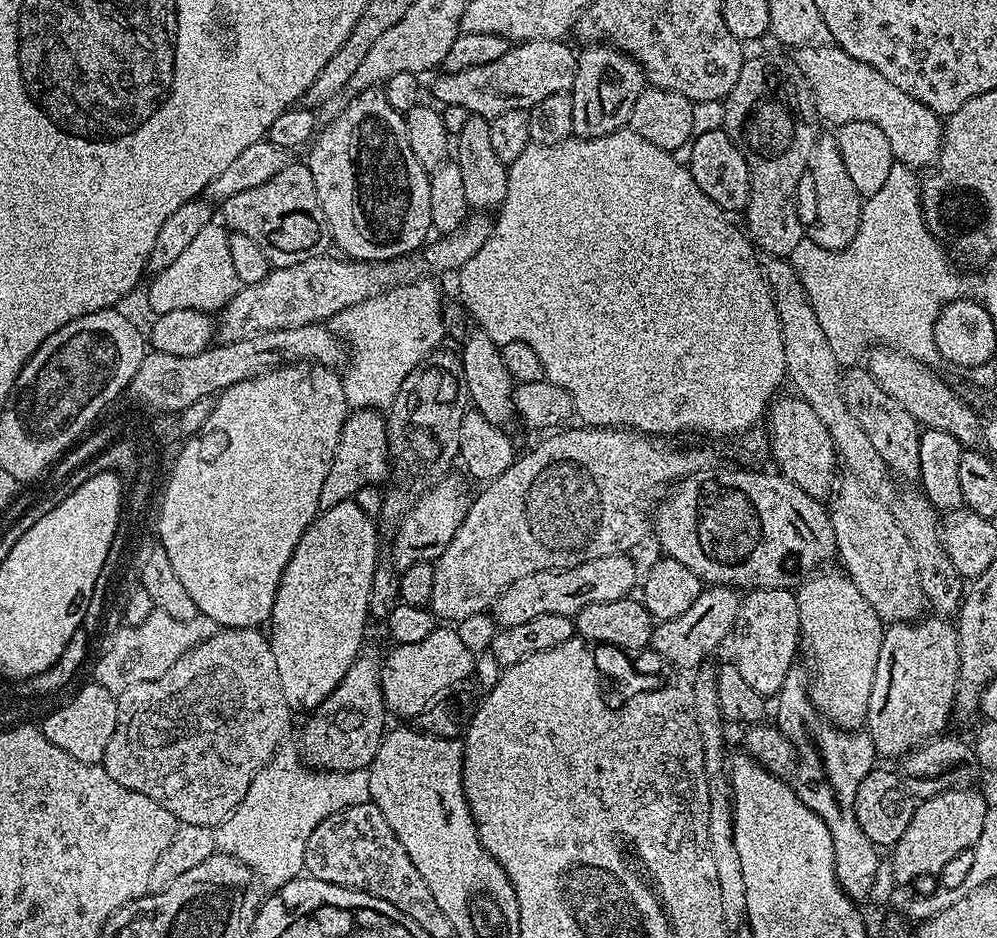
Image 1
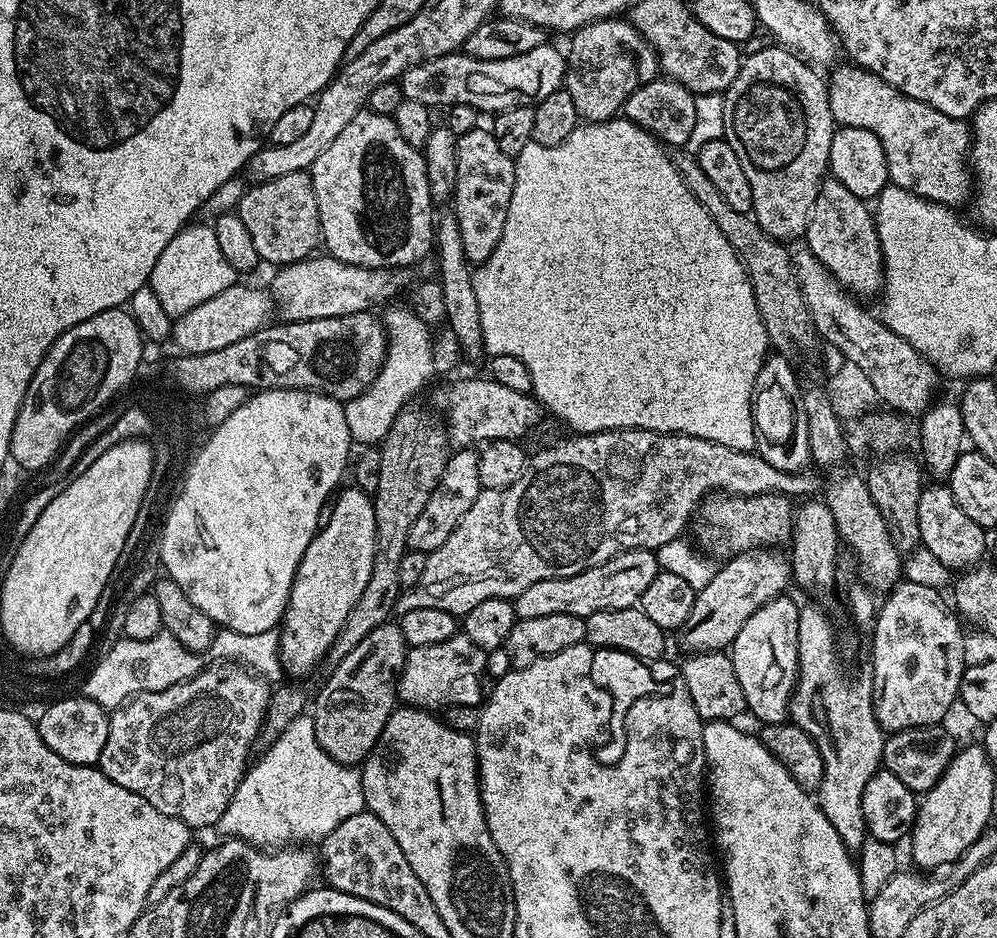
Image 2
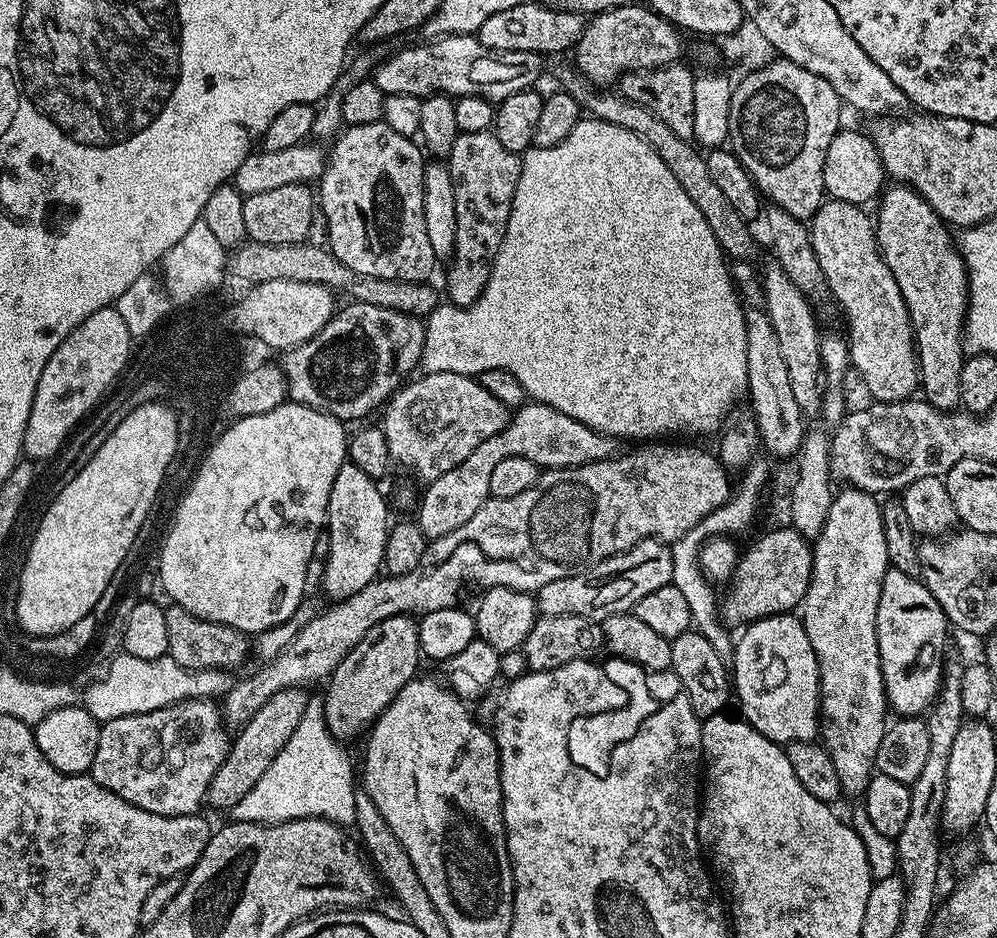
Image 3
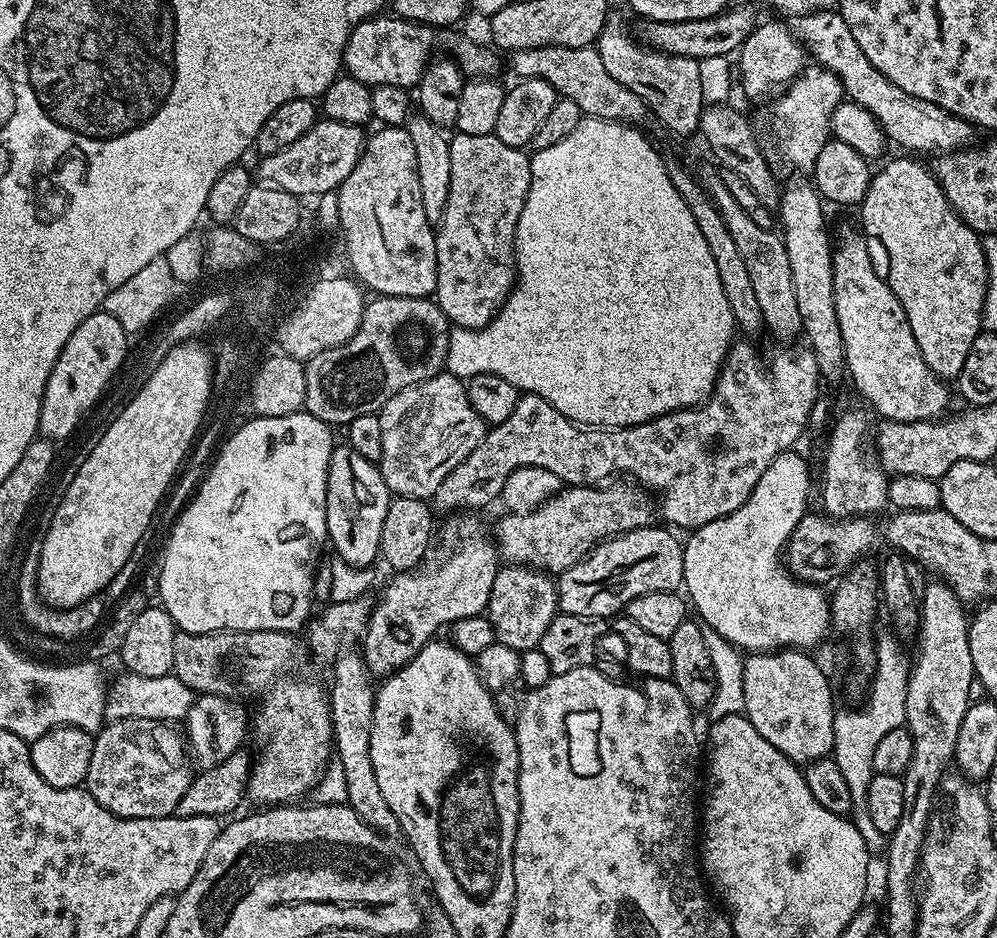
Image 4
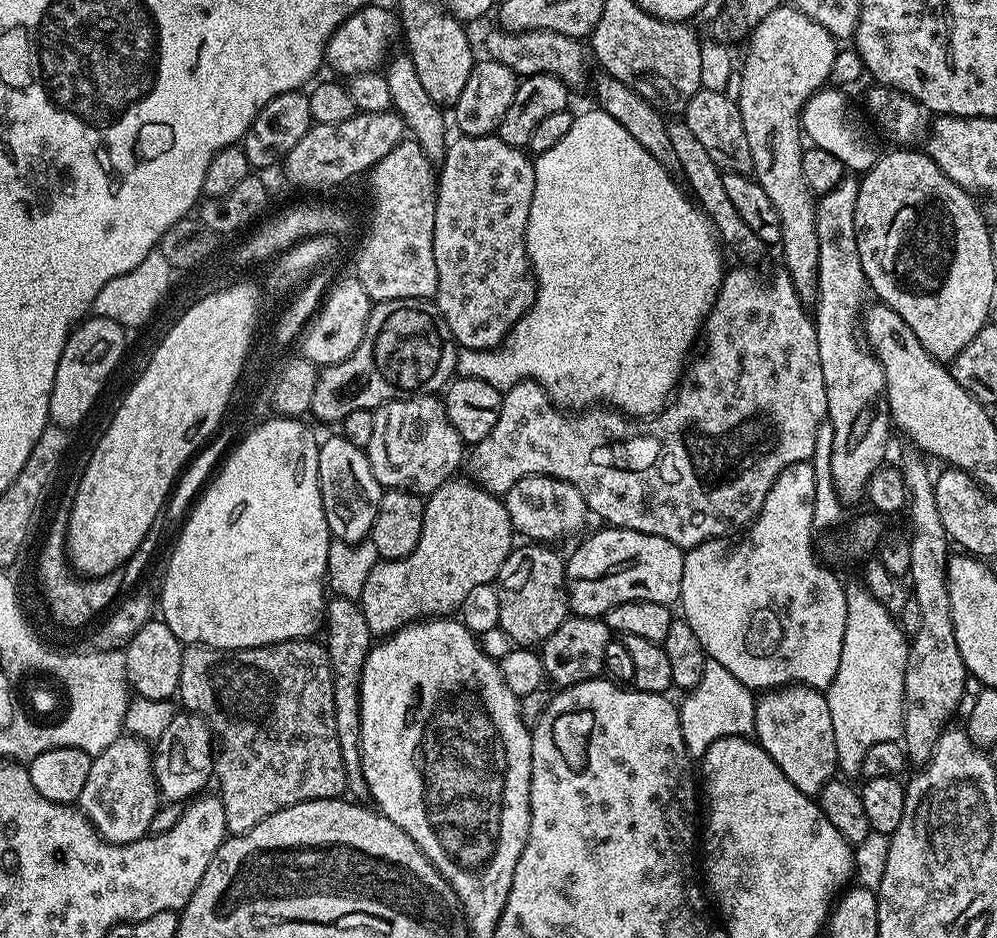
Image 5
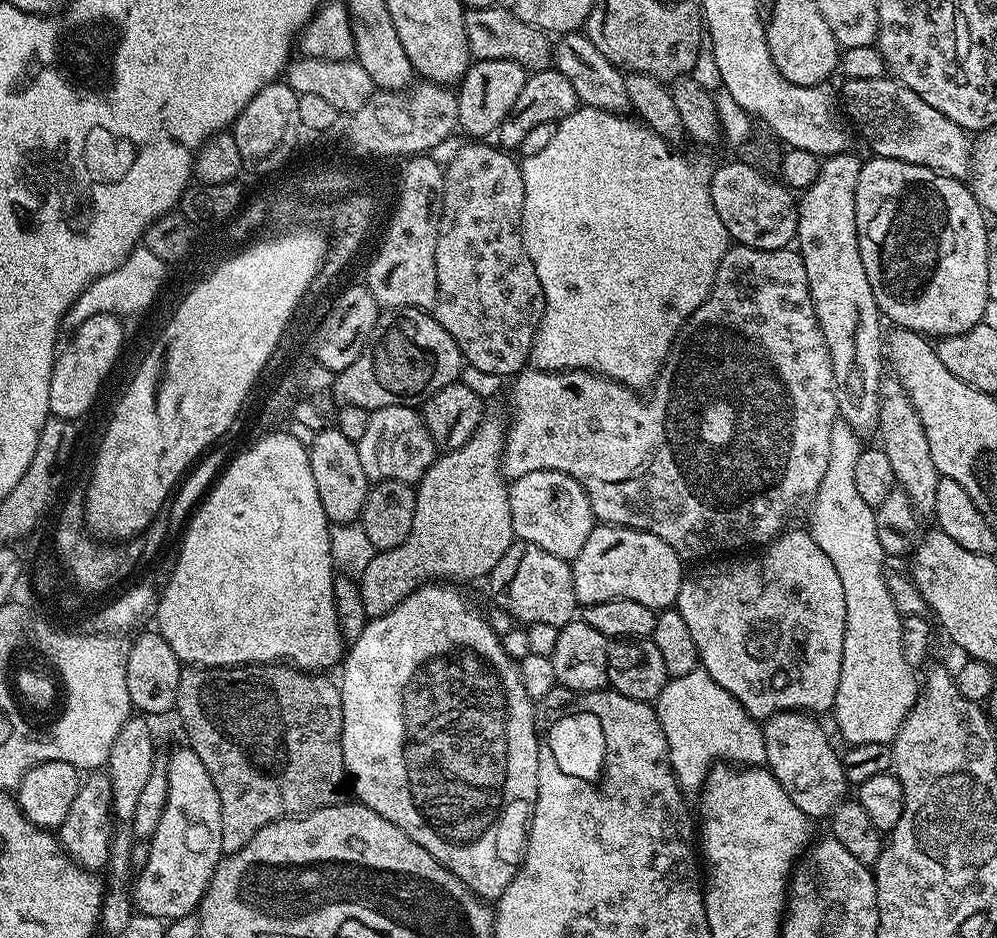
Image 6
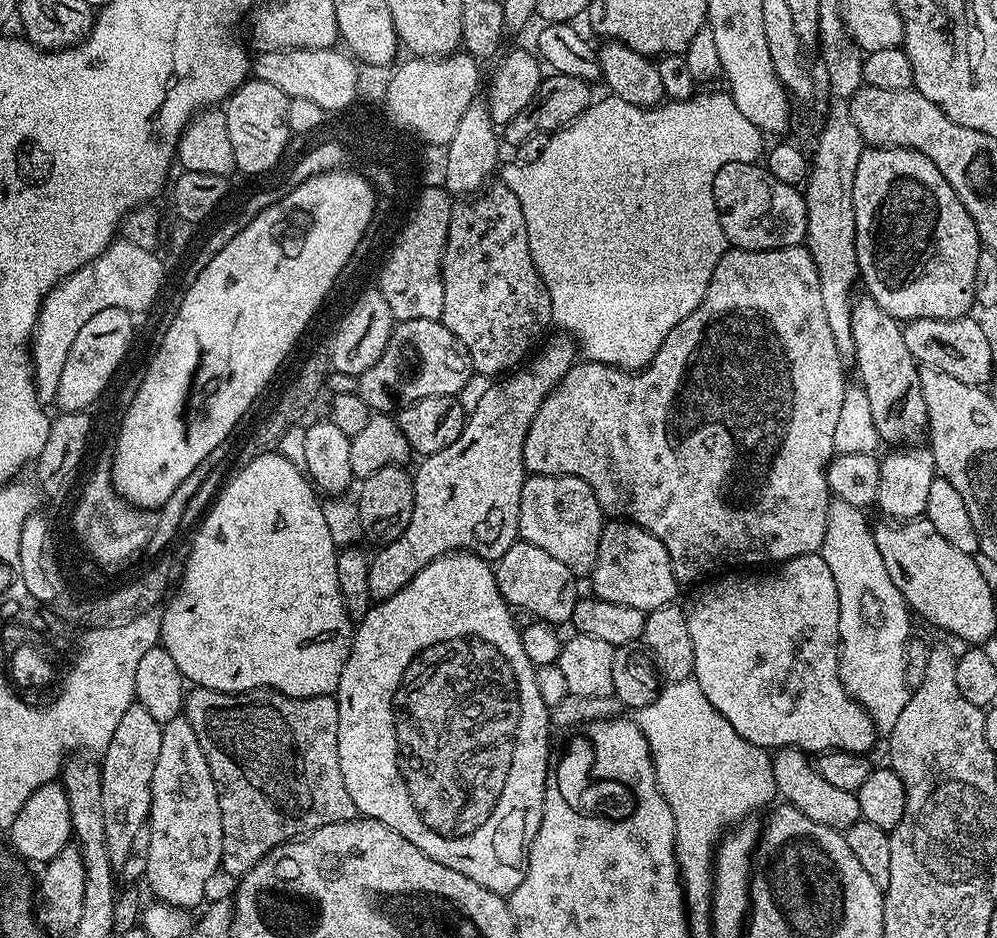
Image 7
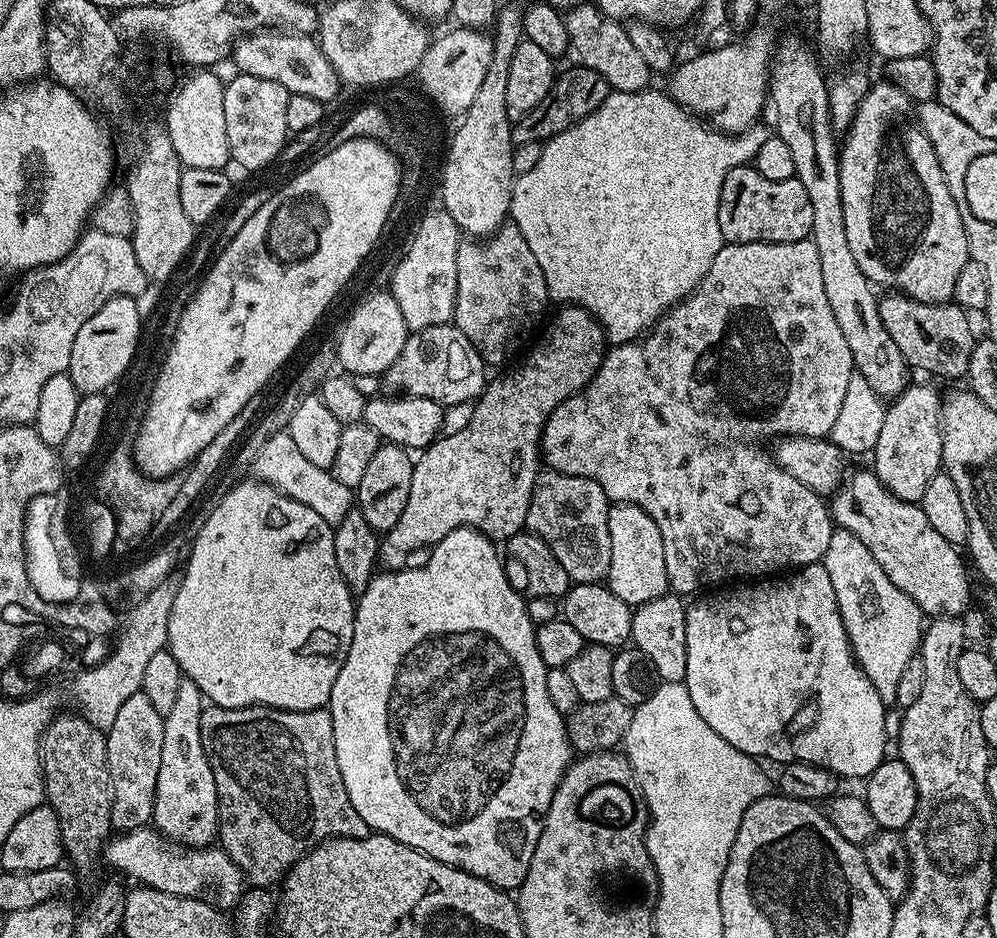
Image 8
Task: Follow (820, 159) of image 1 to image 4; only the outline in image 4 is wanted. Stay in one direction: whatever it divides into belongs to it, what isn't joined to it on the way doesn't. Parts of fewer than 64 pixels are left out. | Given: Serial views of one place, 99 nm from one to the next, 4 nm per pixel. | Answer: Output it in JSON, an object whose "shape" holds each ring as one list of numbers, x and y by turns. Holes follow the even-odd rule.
{"shape":[[856,232,837,239,832,254,834,310,842,330,847,375,850,380,852,376,853,386,872,403,871,411,884,420,918,422,943,417,949,411,949,385,926,366,902,302,890,290,887,279,876,273,869,241]]}

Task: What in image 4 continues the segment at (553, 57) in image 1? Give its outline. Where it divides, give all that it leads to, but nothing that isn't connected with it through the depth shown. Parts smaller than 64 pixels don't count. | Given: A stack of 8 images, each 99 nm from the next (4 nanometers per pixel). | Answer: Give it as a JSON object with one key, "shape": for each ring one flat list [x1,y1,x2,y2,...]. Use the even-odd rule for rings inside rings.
{"shape":[[377,14,371,20,364,20,348,36,344,47,344,63,347,75,358,78,358,82,375,86,398,86,409,90,415,89,420,83,422,74,433,59,436,47,441,44,449,48,451,59,455,60,460,71,468,78,492,78,497,75,500,60,491,47,483,48,464,36,459,36,456,30,440,30,431,28,428,24,413,24,395,15]]}

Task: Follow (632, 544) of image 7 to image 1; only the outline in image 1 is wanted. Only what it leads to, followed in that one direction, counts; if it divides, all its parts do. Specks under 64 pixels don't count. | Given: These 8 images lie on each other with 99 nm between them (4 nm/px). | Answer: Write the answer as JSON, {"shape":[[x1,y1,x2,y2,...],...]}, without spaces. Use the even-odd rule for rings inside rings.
{"shape":[[628,554,607,556,582,562,573,568,560,568,557,572,526,574,526,578,518,578,518,582,502,590,496,603,491,605,490,615,499,627,505,628,530,622,542,614,575,617,576,612,582,610,582,606,590,606,590,602,614,602,631,597,638,584,638,572,636,576,636,564,632,558]]}

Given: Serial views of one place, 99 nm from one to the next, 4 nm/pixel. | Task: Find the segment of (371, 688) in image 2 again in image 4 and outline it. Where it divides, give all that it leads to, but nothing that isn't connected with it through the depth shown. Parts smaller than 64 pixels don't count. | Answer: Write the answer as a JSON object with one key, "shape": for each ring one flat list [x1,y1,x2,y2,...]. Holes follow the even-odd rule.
{"shape":[[475,515,465,516,468,517,456,524,456,549,445,560,393,575,391,577,393,580,389,582,384,597,378,602,375,601,368,620,368,628,362,637,362,645,364,644,362,655,373,677,383,678,398,671,402,666,406,666,406,662,410,662,410,658,414,658,414,654,418,654,422,646,426,646,434,639,439,633,436,632,439,628,445,629,460,619,479,616,487,609,490,602,490,590,494,586,494,578,498,571,498,563,496,564,498,549,489,537,487,540,480,533,480,524,472,517]]}

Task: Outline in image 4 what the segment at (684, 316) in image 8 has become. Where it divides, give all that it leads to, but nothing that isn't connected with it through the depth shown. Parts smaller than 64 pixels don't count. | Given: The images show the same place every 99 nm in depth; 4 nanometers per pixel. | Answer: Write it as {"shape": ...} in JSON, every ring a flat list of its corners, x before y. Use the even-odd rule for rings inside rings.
{"shape":[[744,342,748,344,733,343,728,350,728,357,724,359,724,364,720,368,720,373,716,379,716,385,712,388,712,394,704,401,703,404,695,408,682,408,679,412,667,412,665,416,659,416,656,420,651,420,645,424,635,424,633,428,613,428,611,430,601,430,599,428,589,428,573,424,571,420,567,420,562,414,558,414,558,410,554,410,554,406,550,406,550,402,546,402,542,398,531,394,521,395,518,406,514,406,514,414,510,414,510,418,506,418,506,422,489,427,484,433,482,442,478,446,474,446,474,450,470,450,470,454,462,462,458,462,458,466,454,466,454,470,450,470,450,474,446,474,442,478,442,486,438,486,434,497,434,504,437,509,441,508,444,512,456,512,459,508,468,508,464,510,476,510,472,508,484,508,487,504,497,503,502,494,502,486,506,484,506,478,518,468,545,468,550,470,550,474,554,474,568,486,596,486,601,482,607,481,615,472,629,472,629,477,635,478,645,489,651,490,653,493,660,492,660,504,658,500,658,512,664,515,663,523,676,528,688,528,687,530,695,530,706,526,706,522,714,522,714,518,722,518,726,514,730,514,734,510,738,510,738,506,742,506,742,502,746,502,746,498,750,498,750,494,754,490,754,486,758,486,758,478,762,478,766,466,770,466,770,462,774,462,774,458,778,458,778,454,789,451,793,447,792,444,804,432,804,427,809,427,812,419,812,407,816,404,818,397,821,395,822,381,820,371,816,365,816,355,807,347,792,348,789,352,780,352,772,361,769,362,768,368,760,361,760,356,756,353,755,343]]}

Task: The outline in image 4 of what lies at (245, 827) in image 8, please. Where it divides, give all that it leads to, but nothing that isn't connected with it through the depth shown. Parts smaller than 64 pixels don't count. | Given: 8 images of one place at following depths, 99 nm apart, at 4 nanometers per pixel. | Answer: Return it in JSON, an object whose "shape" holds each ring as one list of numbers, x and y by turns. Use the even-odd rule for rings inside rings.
{"shape":[[258,630,257,632,211,632,210,634,190,634,189,632,182,632,177,631,176,637,174,638,174,666,172,667,172,672,174,675,177,676,182,682,186,682,186,686,190,686,192,688,193,693,196,694,203,694,205,696,226,696,229,698,239,698,241,701,248,702,248,699,251,698,251,696,264,696,264,701,260,704,260,713,255,713,254,716,254,736,256,732,256,744,260,749,257,750,257,752,254,752,254,763,251,765,251,776,249,778,248,782,248,790,247,790,247,799,249,801,253,800,253,805,256,806,284,806,287,805,289,802,296,802,301,799,300,796,303,794,303,792,311,793,313,789,315,789,316,784,318,781,320,781,320,777,323,776,325,768,328,767,330,761,333,759,334,756,334,745,332,742,332,719,330,718,330,706,328,705,328,692,326,691,325,685,324,688,322,685,319,684,316,680,307,680,304,676,292,676,292,671,295,670,296,667,300,664,300,648,302,652,302,644,300,641,300,644,298,641,296,641,297,637,293,635,293,633,290,632,275,632,274,630]]}

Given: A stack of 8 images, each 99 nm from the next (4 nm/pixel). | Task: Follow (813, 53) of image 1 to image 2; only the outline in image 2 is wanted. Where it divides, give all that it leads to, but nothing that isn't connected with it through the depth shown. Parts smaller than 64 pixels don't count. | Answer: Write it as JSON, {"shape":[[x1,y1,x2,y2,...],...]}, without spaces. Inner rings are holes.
{"shape":[[847,66,827,81,828,101,833,121,841,128,858,126,882,142,886,150,888,178,902,190,939,204,957,206,969,203,974,192,970,171,972,134,964,120,950,118,918,98,902,94,881,76,859,66]]}

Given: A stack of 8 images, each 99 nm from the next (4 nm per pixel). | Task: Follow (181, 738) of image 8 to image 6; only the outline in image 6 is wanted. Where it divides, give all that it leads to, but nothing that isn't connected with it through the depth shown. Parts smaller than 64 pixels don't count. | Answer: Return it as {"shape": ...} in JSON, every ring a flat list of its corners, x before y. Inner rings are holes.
{"shape":[[181,746,169,760,166,760,168,773,168,806,166,809,166,828,168,824,168,841,164,848,168,857,164,860,164,880,155,880,152,876,135,877,134,880,134,908,141,916,153,916,165,922,180,920,184,916,191,916,200,907,200,900,204,891,220,865,224,847,222,846,222,806,218,798,218,790,214,790,214,782,210,774,206,774,206,766,194,754,194,750]]}

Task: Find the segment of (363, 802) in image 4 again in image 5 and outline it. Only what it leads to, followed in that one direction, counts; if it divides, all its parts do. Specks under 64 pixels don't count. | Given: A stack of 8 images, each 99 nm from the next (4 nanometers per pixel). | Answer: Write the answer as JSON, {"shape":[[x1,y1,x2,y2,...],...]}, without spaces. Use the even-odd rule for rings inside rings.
{"shape":[[333,595,325,603,323,631,328,631,326,647,330,666,332,667,332,681,334,682,334,726,338,730,338,746,342,750,342,762,348,779,346,788,353,797,368,796,368,787,362,774,360,761,360,718,358,715,358,689,360,686,360,671,372,649,374,637,370,626,366,626,366,614,362,614,359,603,350,597]]}

